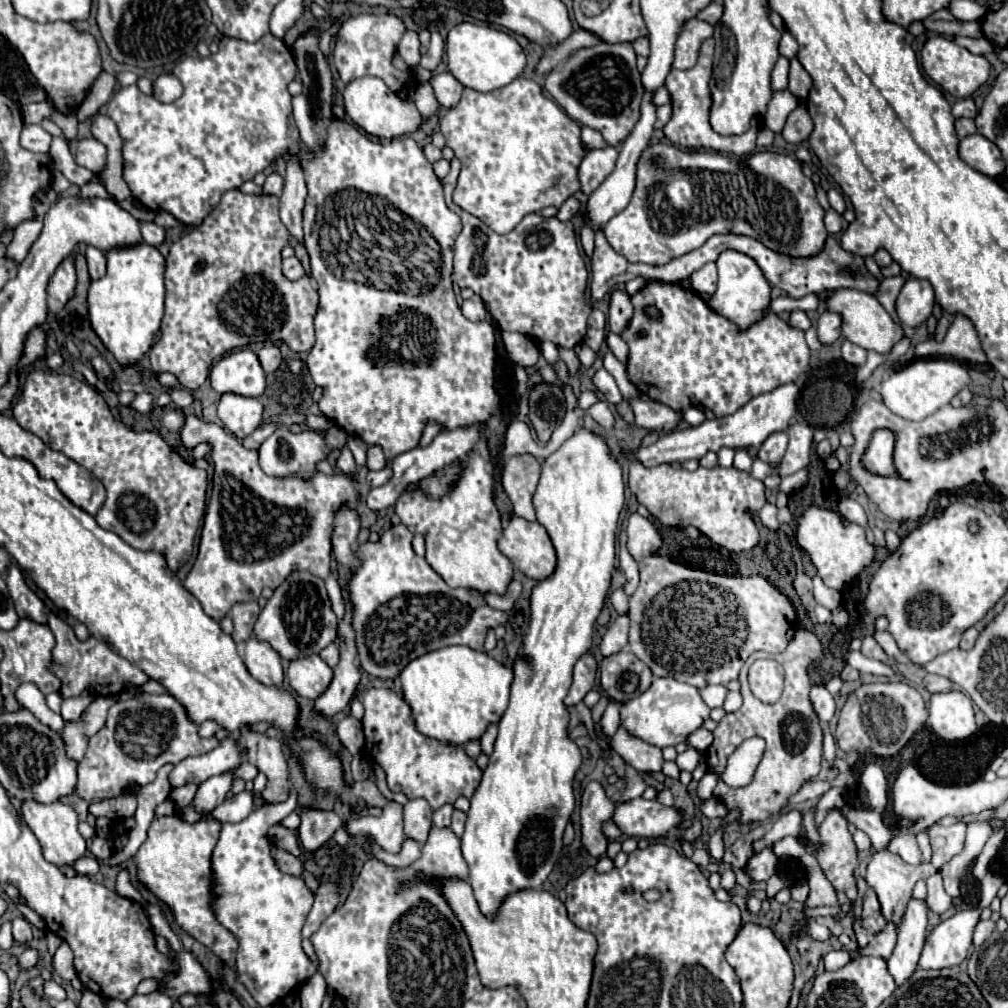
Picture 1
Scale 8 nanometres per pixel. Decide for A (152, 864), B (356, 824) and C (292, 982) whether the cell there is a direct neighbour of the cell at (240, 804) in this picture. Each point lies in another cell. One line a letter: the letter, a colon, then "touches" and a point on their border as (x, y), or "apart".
A: touches (215, 820)
B: apart
C: touches (240, 820)

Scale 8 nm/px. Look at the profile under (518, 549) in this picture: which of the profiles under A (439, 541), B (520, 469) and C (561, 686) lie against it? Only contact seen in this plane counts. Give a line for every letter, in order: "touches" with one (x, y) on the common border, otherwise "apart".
A: touches (502, 552)
B: touches (524, 517)
C: touches (552, 547)

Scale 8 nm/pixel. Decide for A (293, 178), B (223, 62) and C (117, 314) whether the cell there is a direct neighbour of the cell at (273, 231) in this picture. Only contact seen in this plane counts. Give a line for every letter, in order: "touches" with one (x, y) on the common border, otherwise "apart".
A: touches (280, 218)
B: touches (215, 205)
C: touches (163, 306)

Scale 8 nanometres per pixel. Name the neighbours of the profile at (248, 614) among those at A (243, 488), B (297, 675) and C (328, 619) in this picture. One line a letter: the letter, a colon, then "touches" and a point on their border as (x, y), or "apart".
A: touches (242, 601)
B: apart
C: touches (256, 620)

